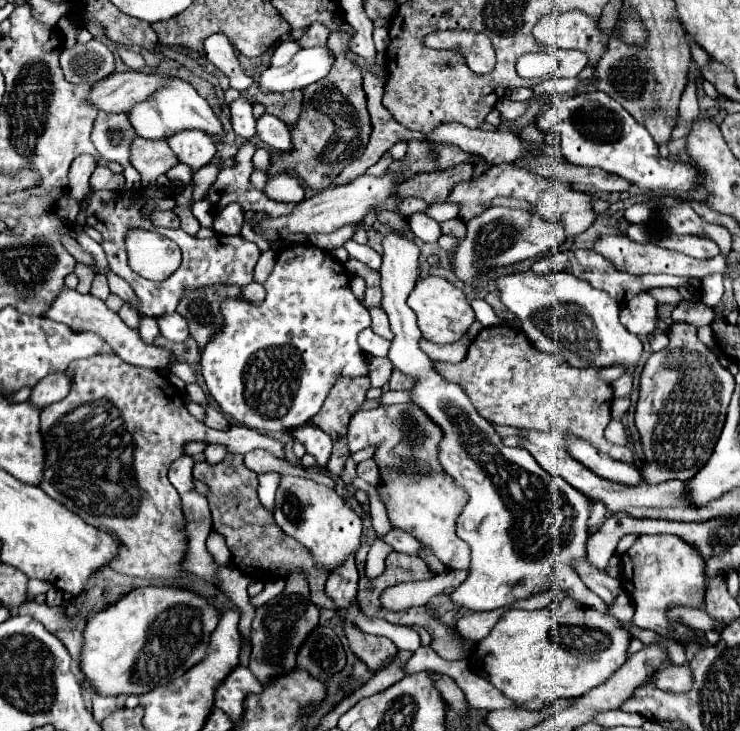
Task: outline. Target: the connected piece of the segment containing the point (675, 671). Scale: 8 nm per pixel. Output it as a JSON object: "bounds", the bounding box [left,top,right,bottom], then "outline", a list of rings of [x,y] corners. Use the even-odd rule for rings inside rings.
{"bounds":[654,665,692,693],"outline":[[[688,665],[682,667],[664,667],[654,675],[654,687],[668,691],[668,693],[686,693],[692,683],[692,673]]]}

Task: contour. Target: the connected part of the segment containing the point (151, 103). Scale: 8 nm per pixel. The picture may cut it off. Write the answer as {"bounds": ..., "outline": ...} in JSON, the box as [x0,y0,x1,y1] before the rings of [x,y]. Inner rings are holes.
{"bounds":[126,77,224,141],"outline":[[[176,77],[168,79],[168,83],[164,87],[156,89],[150,95],[150,99],[146,99],[146,101],[138,103],[136,107],[128,109],[126,115],[128,115],[128,121],[134,129],[134,133],[142,139],[148,139],[148,141],[170,139],[174,133],[186,131],[186,129],[200,129],[200,131],[210,133],[210,135],[224,135],[222,125],[216,119],[216,115],[212,113],[206,99],[200,97],[190,83],[186,83],[182,79],[176,79]]]}

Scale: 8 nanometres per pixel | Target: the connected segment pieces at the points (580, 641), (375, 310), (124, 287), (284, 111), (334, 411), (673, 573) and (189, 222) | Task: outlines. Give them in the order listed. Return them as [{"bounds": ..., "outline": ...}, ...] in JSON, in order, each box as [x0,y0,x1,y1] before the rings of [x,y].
[{"bounds":[468,609,630,711],"outline":[[[510,609],[492,627],[492,631],[482,641],[476,643],[468,661],[474,673],[488,679],[498,691],[502,691],[508,699],[512,699],[518,709],[540,711],[544,707],[550,707],[558,699],[582,697],[596,685],[604,683],[628,659],[626,657],[628,645],[630,645],[628,629],[614,617],[592,609],[586,611],[586,621],[578,621],[572,625],[558,621],[558,617],[554,617],[554,613],[548,609],[538,609],[538,611]]]},{"bounds":[368,307,392,339],"outline":[[[370,307],[368,311],[370,311],[370,315],[372,315],[372,325],[370,325],[370,329],[372,329],[376,335],[384,337],[384,339],[392,339],[388,315],[384,313],[384,309],[382,309],[382,307]]]},{"bounds":[106,271,138,305],"outline":[[[106,271],[106,277],[108,277],[110,291],[112,291],[114,295],[122,297],[124,301],[132,301],[132,305],[138,305],[138,297],[134,295],[132,287],[130,287],[126,281],[122,281],[122,279],[120,279],[116,273],[112,273],[112,271]]]},{"bounds":[240,63,304,127],"outline":[[[260,63],[256,67],[256,73],[252,75],[254,83],[240,93],[242,99],[248,99],[252,103],[262,103],[266,107],[266,113],[282,119],[286,125],[294,127],[298,123],[300,111],[302,111],[302,101],[304,101],[304,93],[302,89],[292,89],[292,91],[284,91],[284,93],[268,93],[260,89],[260,75],[262,71],[268,69],[268,63]]]},{"bounds":[312,377,370,477],"outline":[[[368,377],[340,379],[330,391],[328,399],[324,401],[322,411],[312,419],[312,423],[320,427],[324,433],[328,433],[330,439],[334,441],[334,455],[330,457],[330,463],[326,467],[334,477],[338,477],[338,473],[344,469],[344,461],[350,455],[346,445],[348,423],[354,411],[364,403],[368,389],[370,389]]]},{"bounds":[620,535,706,635],"outline":[[[640,535],[636,543],[622,555],[620,583],[636,605],[632,625],[638,629],[658,629],[660,635],[668,633],[670,619],[666,611],[670,605],[702,607],[706,593],[704,563],[698,551],[682,543],[676,535]]]},{"bounds":[174,203,200,235],"outline":[[[188,203],[188,205],[184,205],[184,207],[178,207],[178,205],[174,205],[174,213],[180,217],[180,229],[184,229],[188,235],[196,235],[198,231],[200,231],[200,223],[198,223],[198,219],[192,215],[192,209],[190,209],[192,205]]]}]

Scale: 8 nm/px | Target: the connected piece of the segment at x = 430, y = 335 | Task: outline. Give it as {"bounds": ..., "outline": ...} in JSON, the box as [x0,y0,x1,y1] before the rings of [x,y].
{"bounds":[408,275,476,343],"outline":[[[432,275],[416,283],[414,291],[408,297],[408,305],[418,317],[418,327],[422,331],[422,337],[432,343],[454,343],[462,339],[470,329],[470,325],[476,321],[476,315],[466,295],[456,285]]]}

